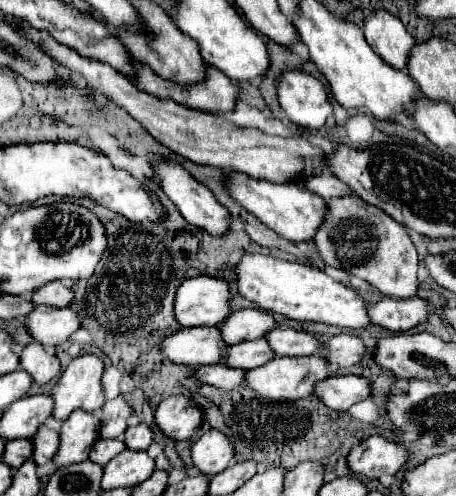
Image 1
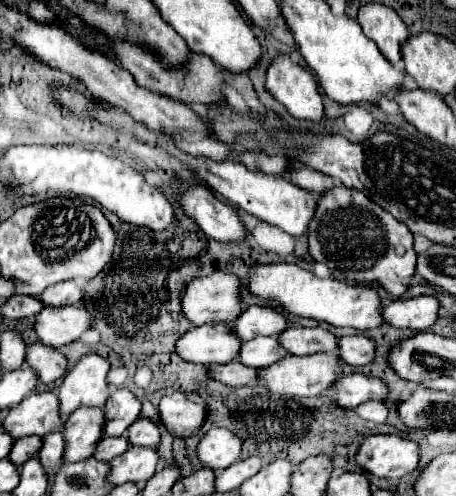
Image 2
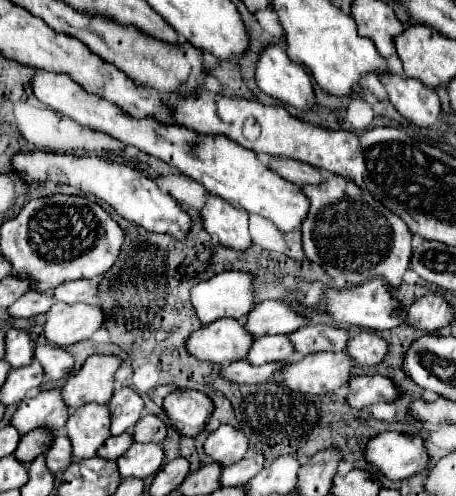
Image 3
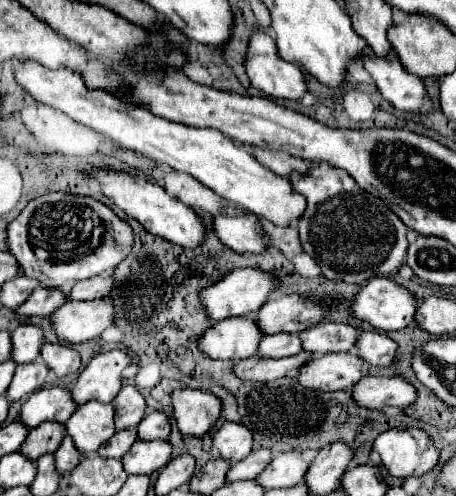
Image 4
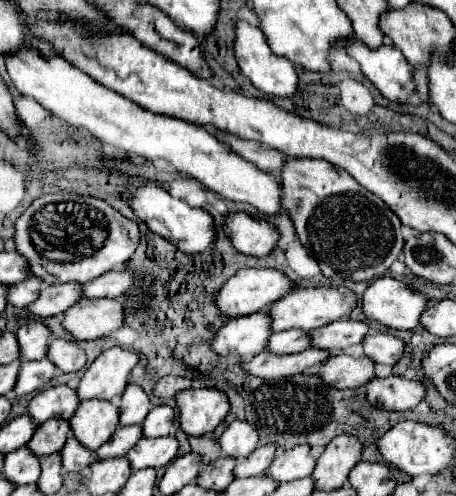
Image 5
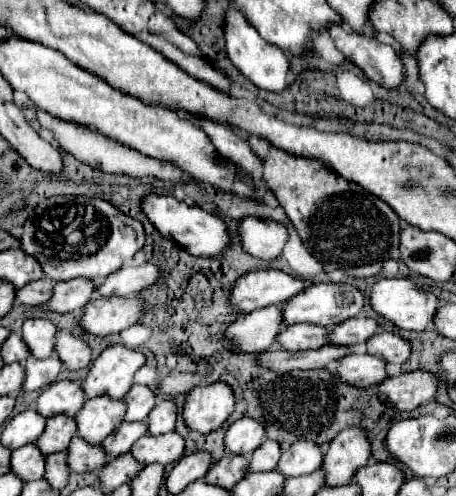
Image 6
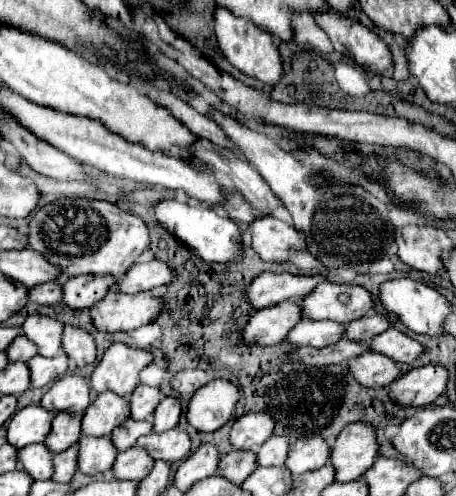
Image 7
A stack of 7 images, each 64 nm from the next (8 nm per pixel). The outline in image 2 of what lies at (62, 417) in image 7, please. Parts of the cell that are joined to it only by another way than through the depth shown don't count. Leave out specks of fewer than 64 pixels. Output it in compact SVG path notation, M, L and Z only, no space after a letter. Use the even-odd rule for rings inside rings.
M24 436L18 438L16 444L12 446L12 456L8 456L8 460L12 460L16 466L26 464L30 458L34 458L42 448L42 438L40 436Z

